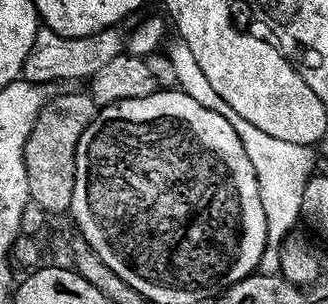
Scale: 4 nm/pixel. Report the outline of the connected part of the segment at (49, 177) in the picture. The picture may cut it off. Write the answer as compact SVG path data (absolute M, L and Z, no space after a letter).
M89 93L61 95L59 94L50 100L50 106L36 121L36 129L28 141L28 149L26 150L30 202L40 205L40 209L44 209L47 216L50 217L62 214L65 216L70 210L72 197L76 193L76 153L80 145L80 137L84 137L88 125L92 125L92 121L98 116L100 110Z

